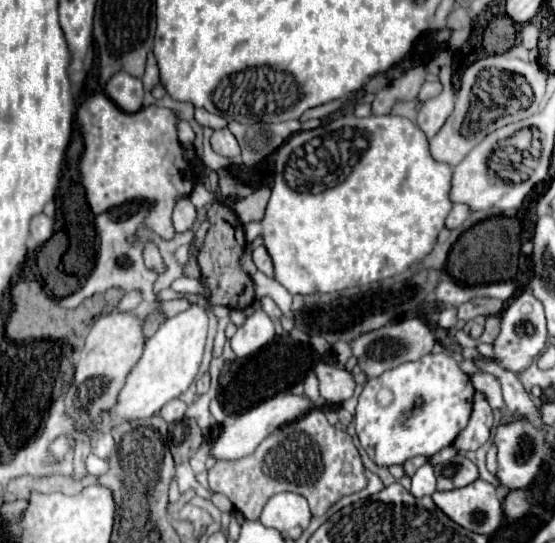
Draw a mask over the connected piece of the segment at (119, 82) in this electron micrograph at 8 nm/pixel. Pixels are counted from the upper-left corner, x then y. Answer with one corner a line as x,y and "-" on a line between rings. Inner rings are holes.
117,72
109,84
105,86
105,94
123,110
123,112
139,112
143,108
143,84
139,78

